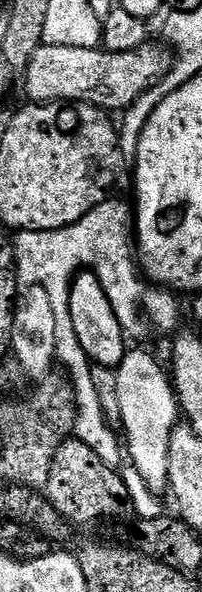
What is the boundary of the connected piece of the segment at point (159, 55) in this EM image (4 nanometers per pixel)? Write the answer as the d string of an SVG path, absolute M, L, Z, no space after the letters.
M147 41L134 51L110 52L103 48L58 47L40 45L30 59L22 78L26 98L33 104L57 104L66 101L98 106L108 113L123 111L169 72L174 60L165 47Z

